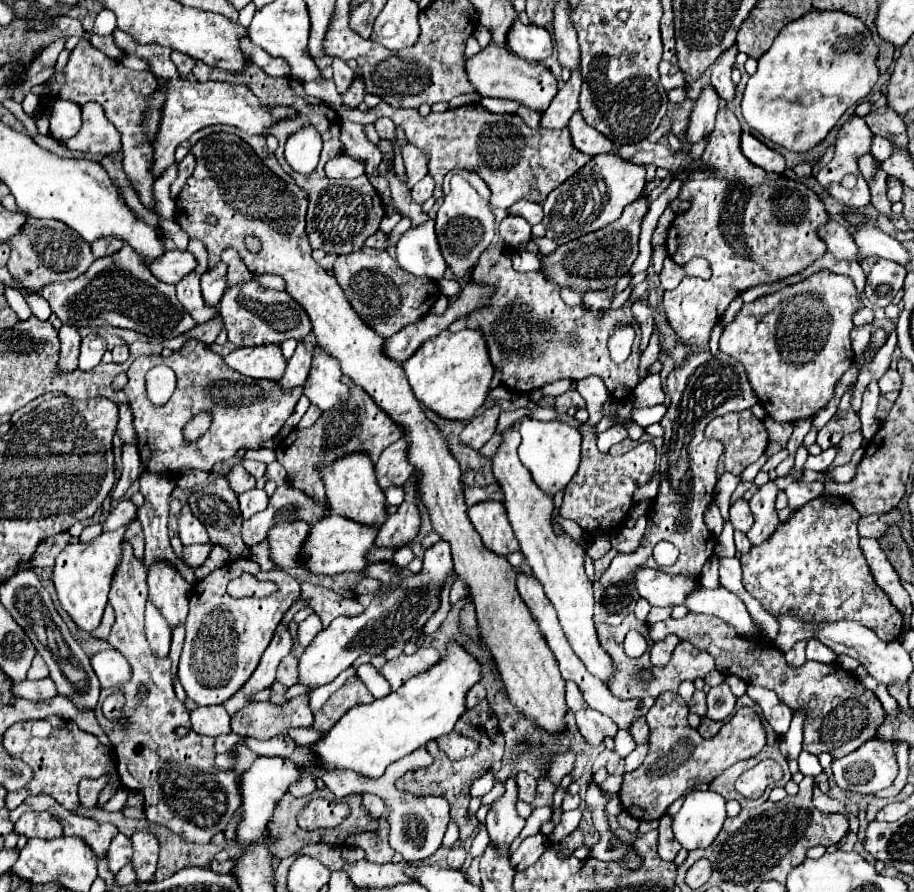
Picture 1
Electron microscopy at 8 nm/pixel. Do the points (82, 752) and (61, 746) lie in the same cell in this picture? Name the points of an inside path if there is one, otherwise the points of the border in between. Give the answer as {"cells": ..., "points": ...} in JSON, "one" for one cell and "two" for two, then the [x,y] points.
{"cells":"one","points":[[82,751]]}

